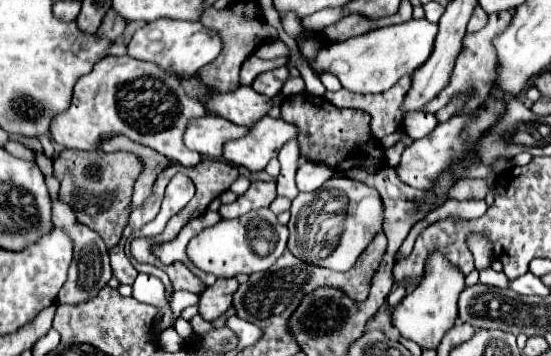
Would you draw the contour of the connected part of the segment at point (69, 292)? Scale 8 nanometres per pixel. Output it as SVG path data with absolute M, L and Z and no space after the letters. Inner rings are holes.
M53 199L51 209L53 209L53 225L61 225L61 229L69 229L69 235L75 241L75 253L73 253L73 263L69 267L69 277L59 291L57 303L59 305L79 305L79 303L85 303L85 301L97 297L97 293L109 283L109 279L111 279L109 251L107 251L107 245L103 243L103 239L93 229L81 225L77 221L75 213L69 209L69 205L65 205L61 199Z

